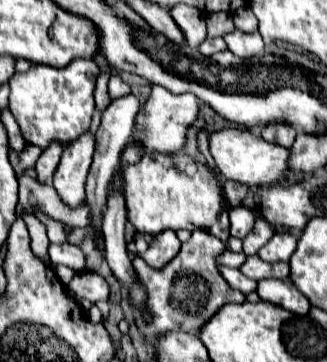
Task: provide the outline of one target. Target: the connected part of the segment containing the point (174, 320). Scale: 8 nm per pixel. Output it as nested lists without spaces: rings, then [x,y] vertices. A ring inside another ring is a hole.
[[[197,229],[191,233],[191,239],[183,243],[179,255],[163,269],[149,267],[141,257],[133,259],[137,281],[147,289],[147,299],[143,307],[131,303],[137,329],[143,337],[157,337],[169,331],[185,331],[199,335],[205,321],[209,321],[223,305],[245,301],[245,295],[241,291],[231,289],[231,285],[227,285],[227,281],[223,281],[219,273],[221,265],[217,257],[223,251],[227,251],[227,245],[221,239]],[[145,311],[151,315],[151,321],[145,321]]]

